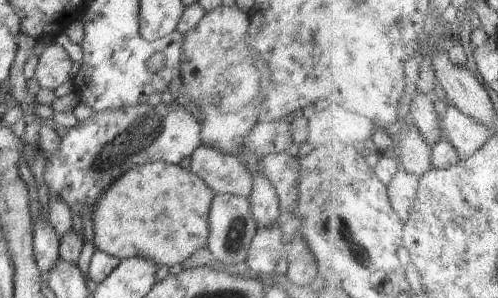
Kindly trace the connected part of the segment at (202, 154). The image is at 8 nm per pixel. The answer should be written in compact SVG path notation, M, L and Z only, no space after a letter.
M204 144L197 147L190 156L190 172L198 175L215 194L232 194L246 199L252 191L254 175L248 171L248 167L238 157L220 153L216 148Z

